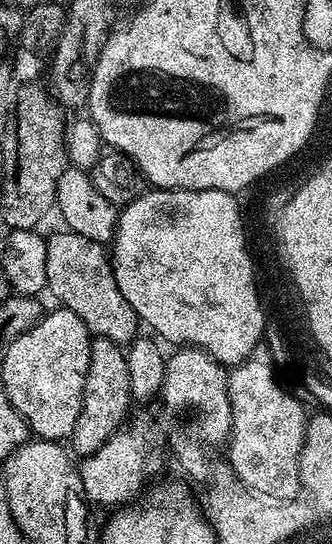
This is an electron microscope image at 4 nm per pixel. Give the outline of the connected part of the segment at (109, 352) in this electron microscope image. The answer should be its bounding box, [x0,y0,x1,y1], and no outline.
[70,337,134,456]

